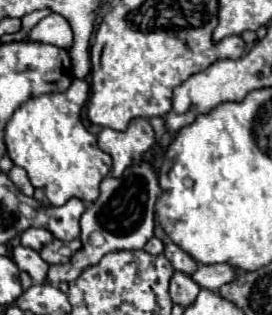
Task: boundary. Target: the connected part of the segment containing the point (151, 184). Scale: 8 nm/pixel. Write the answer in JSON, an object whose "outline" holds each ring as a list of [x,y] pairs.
{"outline":[[[147,160],[133,164],[121,178],[107,176],[101,182],[99,198],[87,206],[81,216],[81,252],[75,252],[67,264],[55,264],[49,268],[49,282],[71,282],[89,266],[95,266],[105,254],[117,250],[141,250],[149,238],[153,238],[153,206],[159,198],[159,180],[155,166]]]}

